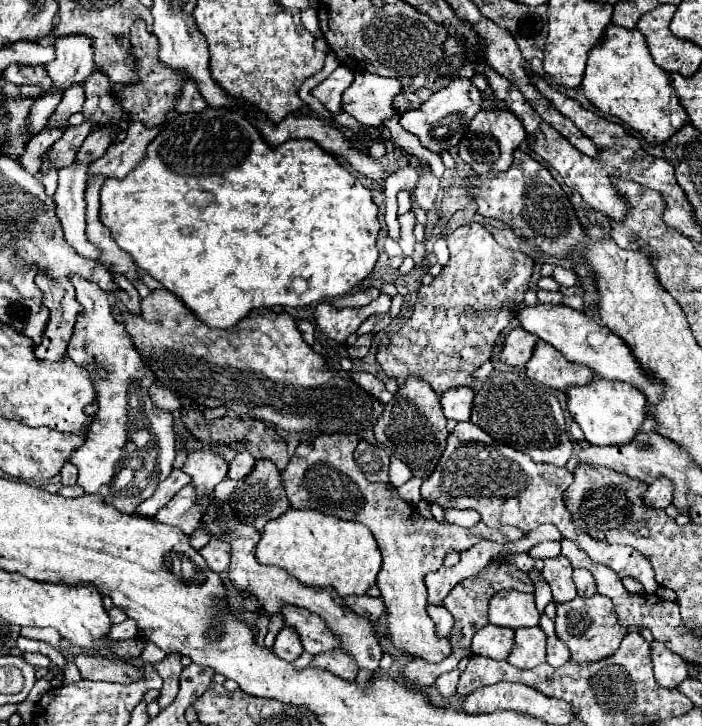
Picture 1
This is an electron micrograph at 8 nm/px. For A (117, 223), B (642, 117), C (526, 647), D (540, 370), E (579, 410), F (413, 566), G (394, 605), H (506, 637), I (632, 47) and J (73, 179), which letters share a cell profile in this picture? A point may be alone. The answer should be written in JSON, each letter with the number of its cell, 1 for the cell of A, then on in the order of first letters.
{"A":1,"B":2,"C":3,"D":4,"E":5,"F":6,"G":6,"H":7,"I":2,"J":8}

